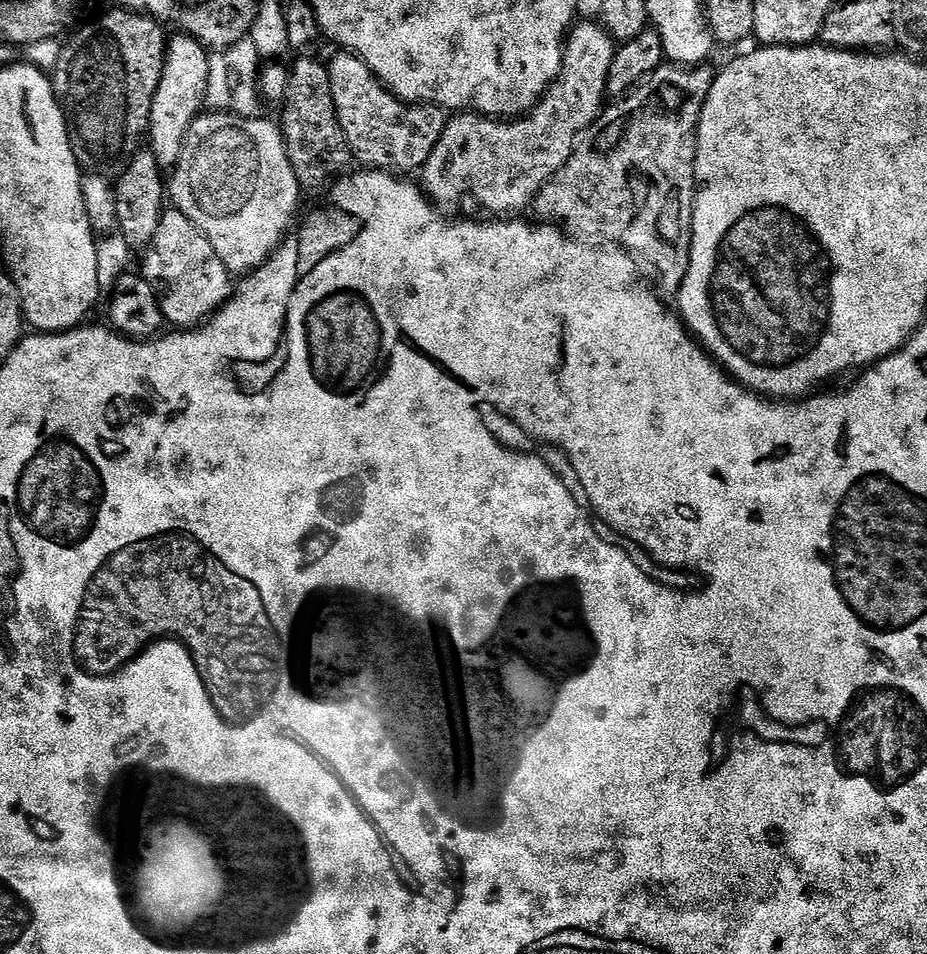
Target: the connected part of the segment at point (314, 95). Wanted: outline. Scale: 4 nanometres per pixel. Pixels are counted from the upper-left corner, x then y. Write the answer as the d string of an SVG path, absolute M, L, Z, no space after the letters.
M312 54L301 55L304 57L296 65L291 65L282 105L284 113L278 119L279 127L284 133L290 166L295 170L301 189L304 190L320 188L324 183L327 185L335 181L349 171L348 163L353 163L354 160L352 148L346 142L346 134L334 110L334 94L330 94L327 63L308 55Z

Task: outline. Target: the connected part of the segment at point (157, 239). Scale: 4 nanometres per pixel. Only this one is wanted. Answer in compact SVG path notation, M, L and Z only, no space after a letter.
M175 206L165 211L151 244L143 249L142 256L144 280L150 282L156 291L158 306L173 329L192 330L205 323L234 291L233 277L222 258L218 258L214 246L210 246L198 226L194 226L194 222L190 222L190 218Z

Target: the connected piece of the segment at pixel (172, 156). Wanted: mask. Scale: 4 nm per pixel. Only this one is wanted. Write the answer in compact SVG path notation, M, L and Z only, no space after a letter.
M176 34L173 37L168 40L168 50L164 53L162 82L158 82L158 94L154 94L146 137L147 147L154 154L161 170L175 169L180 163L186 134L197 116L205 111L210 82L209 49L190 36Z

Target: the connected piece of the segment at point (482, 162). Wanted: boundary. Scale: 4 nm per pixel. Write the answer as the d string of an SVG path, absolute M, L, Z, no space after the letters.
M580 23L566 37L556 81L523 118L493 118L466 111L449 119L422 169L422 188L433 204L448 210L463 196L472 195L488 211L485 213L512 218L523 213L520 211L566 166L572 149L605 107L606 78L618 47L599 23Z

